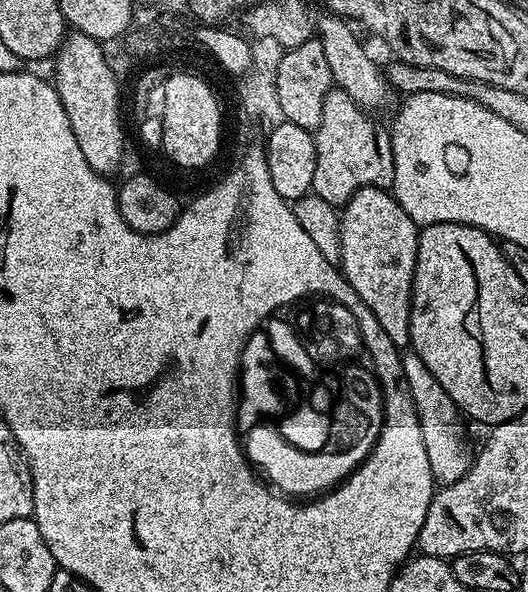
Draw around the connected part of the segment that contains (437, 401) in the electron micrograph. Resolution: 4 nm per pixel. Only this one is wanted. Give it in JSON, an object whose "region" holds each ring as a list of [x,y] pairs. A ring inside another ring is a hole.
{"region":[[[411,351],[402,355],[403,370],[406,371],[406,383],[410,387],[418,411],[419,425],[422,427],[422,439],[426,445],[426,455],[430,462],[433,478],[442,485],[457,482],[465,474],[472,462],[472,451],[469,451],[466,439],[460,431],[458,410],[438,379],[431,375],[429,369],[416,353]]]}

